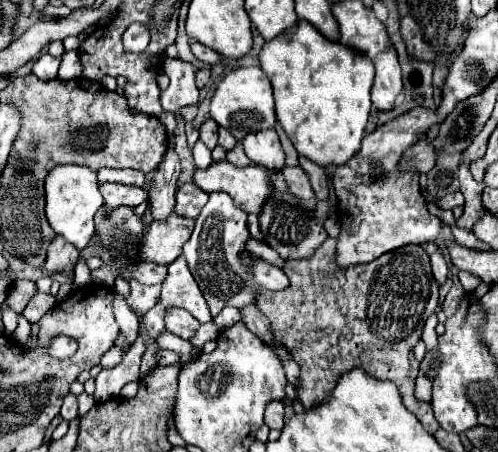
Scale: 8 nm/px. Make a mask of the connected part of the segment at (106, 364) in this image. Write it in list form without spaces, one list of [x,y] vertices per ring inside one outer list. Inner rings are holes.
[[[113,346],[113,348],[101,358],[101,366],[103,366],[103,368],[113,368],[113,366],[121,364],[125,352],[127,352],[127,346],[125,346],[125,348],[121,348],[121,346]]]

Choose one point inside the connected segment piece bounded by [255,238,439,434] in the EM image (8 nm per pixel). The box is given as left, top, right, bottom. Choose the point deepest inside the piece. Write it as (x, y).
(331, 319)

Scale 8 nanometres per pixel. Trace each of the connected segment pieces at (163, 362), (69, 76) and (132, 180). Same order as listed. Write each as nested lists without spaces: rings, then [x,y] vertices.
[[[157,350],[156,351],[156,363],[160,366],[173,365],[179,362],[179,356],[173,351]]]
[[[77,50],[65,52],[63,60],[61,60],[61,66],[59,66],[59,78],[63,78],[63,80],[75,80],[81,74],[83,74],[83,66],[79,62],[79,52]]]
[[[103,168],[97,172],[99,182],[121,182],[121,184],[131,184],[131,186],[145,186],[147,184],[147,174],[141,170],[109,170]]]

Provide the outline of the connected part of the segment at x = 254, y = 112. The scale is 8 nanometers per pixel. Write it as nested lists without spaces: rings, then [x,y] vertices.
[[[249,66],[249,68],[237,68],[231,70],[223,80],[219,82],[211,104],[209,104],[209,114],[211,118],[227,128],[237,140],[243,140],[247,134],[255,130],[267,130],[273,128],[275,124],[275,104],[273,104],[273,90],[271,82],[267,80],[265,72],[259,66]]]

